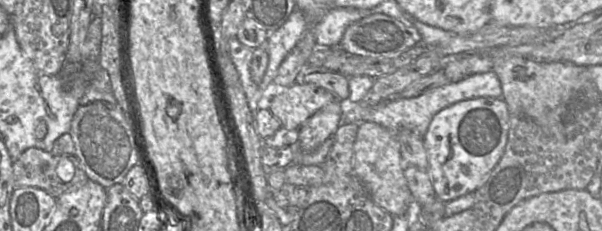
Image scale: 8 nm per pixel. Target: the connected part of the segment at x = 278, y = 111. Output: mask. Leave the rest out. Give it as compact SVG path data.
M296 81L267 99L267 107L286 129L299 129L312 115L339 100L331 91Z

